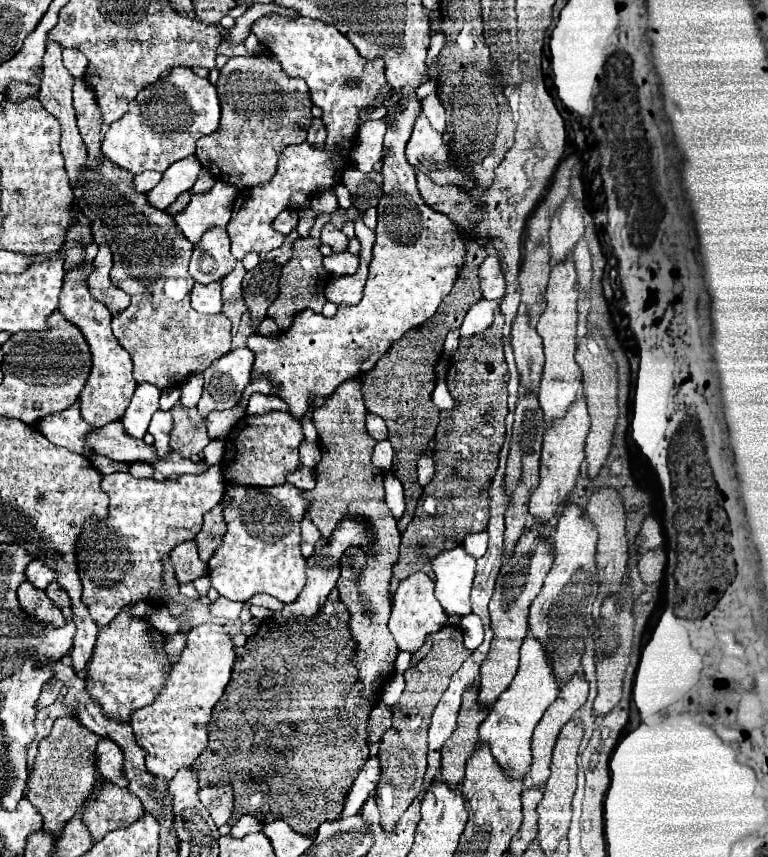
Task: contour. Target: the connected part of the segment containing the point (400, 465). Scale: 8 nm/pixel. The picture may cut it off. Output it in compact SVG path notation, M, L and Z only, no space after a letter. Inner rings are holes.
M465 236L465 244L467 244L467 256L465 256L465 266L463 272L459 274L459 280L455 282L455 288L451 290L449 296L443 298L443 304L439 306L439 310L435 312L435 316L431 320L425 320L419 328L413 328L411 332L405 332L403 338L399 338L385 354L383 358L379 358L379 362L375 364L375 368L371 368L371 372L367 372L363 378L363 398L365 398L365 406L369 412L379 414L389 428L389 442L393 444L395 450L395 458L393 458L393 472L395 476L399 476L403 488L405 488L405 514L399 520L399 532L403 534L409 526L409 522L415 516L415 506L423 494L421 484L417 482L417 460L419 456L425 452L427 444L433 440L435 436L435 428L439 424L439 410L431 400L431 392L435 388L435 364L443 354L443 342L445 336L459 328L467 308L481 298L481 288L479 288L479 276L477 270L481 266L481 262L487 256L487 250L473 238Z

